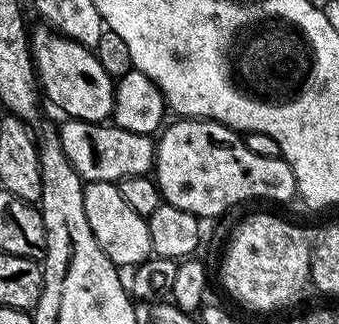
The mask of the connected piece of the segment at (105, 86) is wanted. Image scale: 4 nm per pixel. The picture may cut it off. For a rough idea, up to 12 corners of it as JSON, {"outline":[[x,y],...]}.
{"outline":[[46,24],[30,30],[42,96],[103,123],[116,82],[96,54]]}

